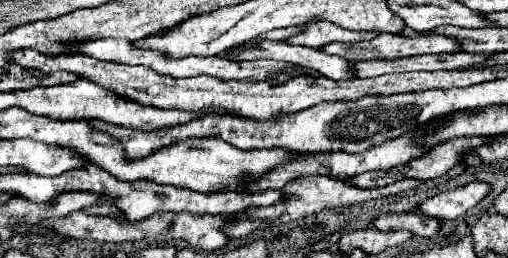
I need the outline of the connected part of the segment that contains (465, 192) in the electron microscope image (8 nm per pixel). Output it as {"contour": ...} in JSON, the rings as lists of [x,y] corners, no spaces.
{"contour":[[[471,182],[455,190],[447,190],[433,198],[427,198],[425,202],[419,204],[419,210],[431,218],[455,220],[463,216],[467,210],[471,210],[475,204],[479,204],[483,198],[487,198],[489,192],[491,192],[489,184]]]}

